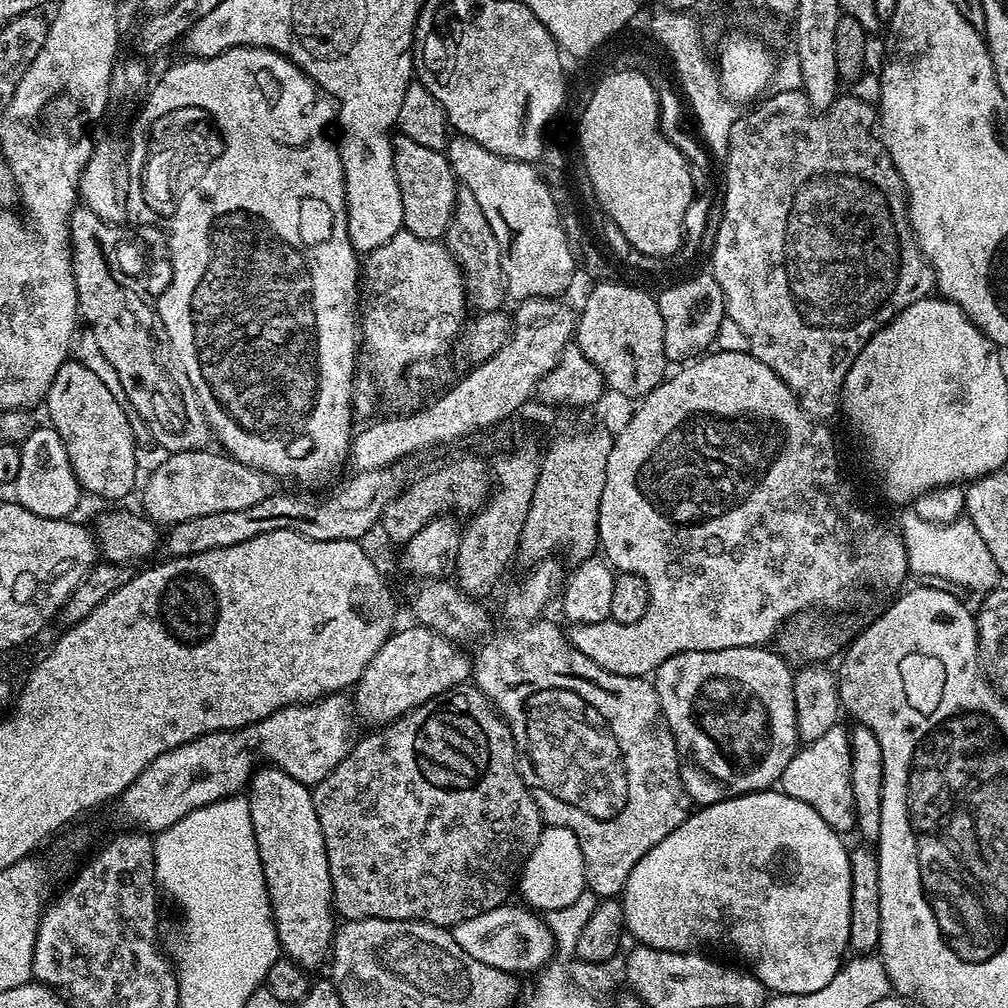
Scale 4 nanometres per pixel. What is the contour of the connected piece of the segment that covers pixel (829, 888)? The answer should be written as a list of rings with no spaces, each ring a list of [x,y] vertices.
[[[779,790],[748,792],[744,796],[735,796],[717,804],[706,804],[697,807],[658,846],[654,846],[630,870],[630,878],[624,883],[622,903],[624,905],[624,926],[629,937],[633,936],[645,948],[657,948],[667,952],[687,952],[699,949],[699,944],[707,940],[725,940],[730,947],[745,960],[753,976],[764,983],[769,993],[786,995],[808,995],[822,990],[836,974],[841,965],[843,952],[849,951],[850,938],[850,860],[849,845],[844,845],[845,837],[835,832],[829,824],[822,822],[818,810],[810,810],[806,802],[798,802],[798,798],[790,798]]]

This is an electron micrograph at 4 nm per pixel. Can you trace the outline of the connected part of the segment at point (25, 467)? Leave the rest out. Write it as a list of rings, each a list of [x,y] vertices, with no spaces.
[[[51,425],[39,426],[20,444],[20,472],[12,484],[15,501],[40,517],[65,519],[77,506],[82,489],[61,436]]]

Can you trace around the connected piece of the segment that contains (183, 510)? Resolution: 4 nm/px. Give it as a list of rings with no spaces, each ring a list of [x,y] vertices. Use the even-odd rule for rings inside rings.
[[[208,451],[173,452],[149,474],[144,484],[142,512],[153,524],[171,526],[206,514],[246,510],[246,506],[254,506],[262,498],[277,495],[277,481],[273,477],[238,462],[233,456]]]

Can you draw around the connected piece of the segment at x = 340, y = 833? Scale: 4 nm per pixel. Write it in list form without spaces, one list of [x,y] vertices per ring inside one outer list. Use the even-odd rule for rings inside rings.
[[[465,682],[443,696],[435,696],[433,700],[398,717],[391,724],[369,732],[372,732],[369,736],[364,736],[361,740],[359,737],[348,756],[342,758],[342,762],[338,762],[338,766],[334,766],[334,770],[312,788],[314,810],[322,826],[322,838],[326,842],[335,911],[339,915],[341,912],[344,920],[420,920],[424,924],[437,924],[439,928],[451,930],[468,918],[477,917],[503,905],[509,899],[508,891],[511,888],[513,891],[517,883],[526,858],[530,858],[534,846],[538,846],[540,833],[546,827],[526,782],[520,776],[516,743],[503,716],[481,694],[475,683]]]

